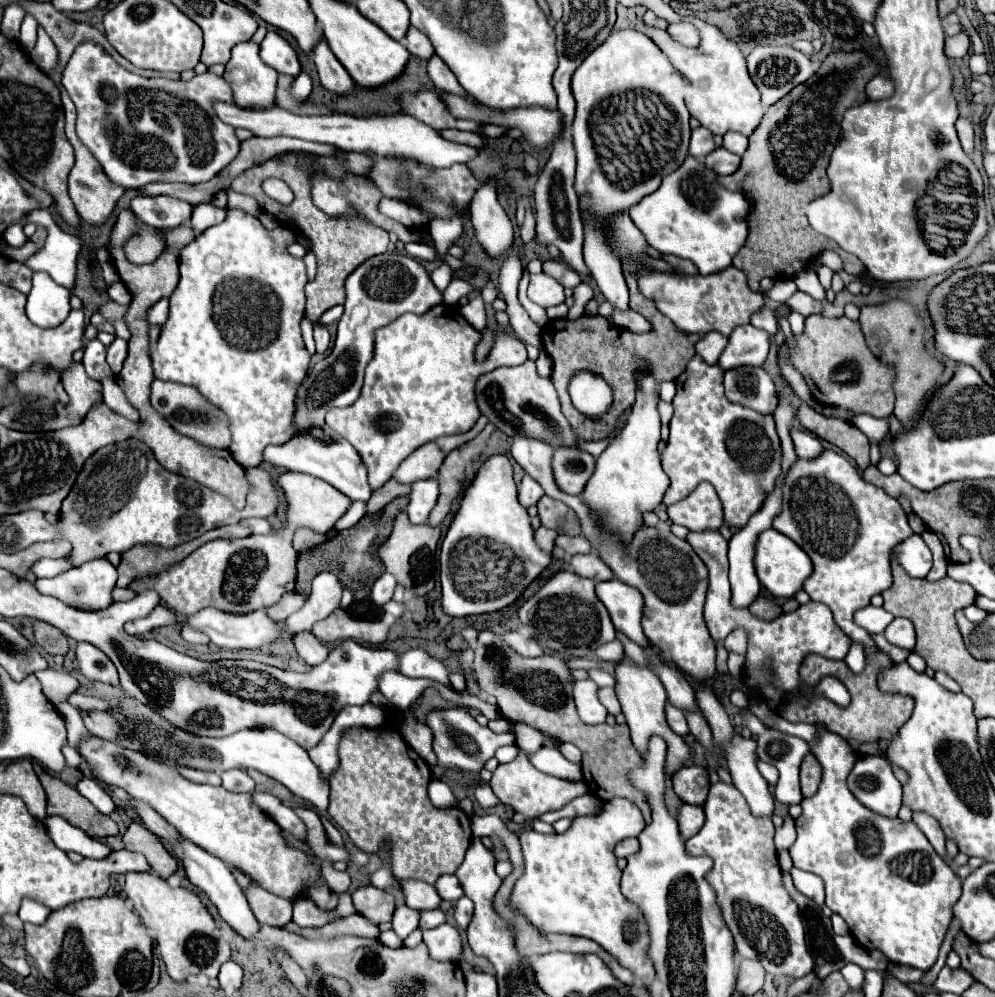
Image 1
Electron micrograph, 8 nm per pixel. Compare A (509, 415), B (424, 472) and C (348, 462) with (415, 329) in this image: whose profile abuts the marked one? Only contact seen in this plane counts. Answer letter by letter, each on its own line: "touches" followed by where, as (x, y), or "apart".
A: touches (489, 372)
B: touches (409, 455)
C: touches (355, 448)

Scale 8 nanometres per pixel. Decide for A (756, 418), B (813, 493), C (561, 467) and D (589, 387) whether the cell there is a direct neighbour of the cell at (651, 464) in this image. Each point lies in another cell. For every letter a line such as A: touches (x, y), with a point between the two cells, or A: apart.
A: touches (667, 476)
B: apart
C: touches (589, 477)
D: apart

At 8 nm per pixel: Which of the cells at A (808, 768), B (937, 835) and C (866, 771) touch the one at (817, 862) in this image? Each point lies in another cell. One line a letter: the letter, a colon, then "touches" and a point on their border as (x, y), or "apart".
A: touches (821, 775)
B: touches (930, 842)
C: touches (857, 797)

